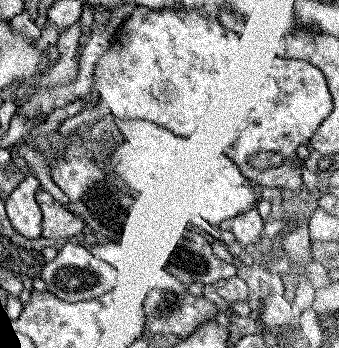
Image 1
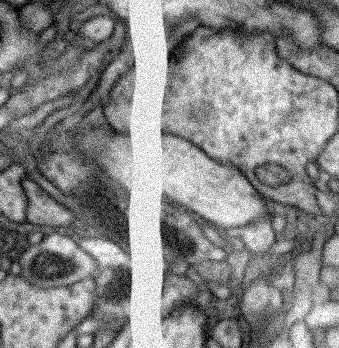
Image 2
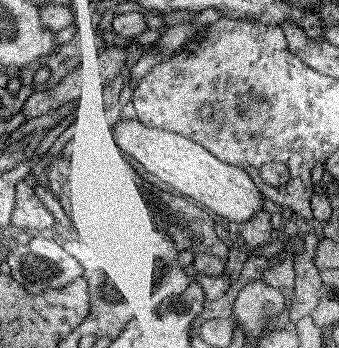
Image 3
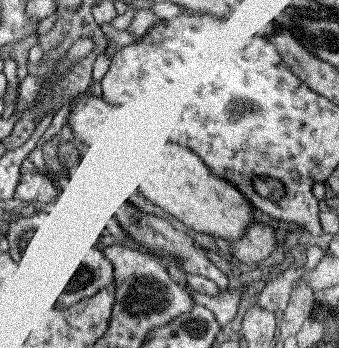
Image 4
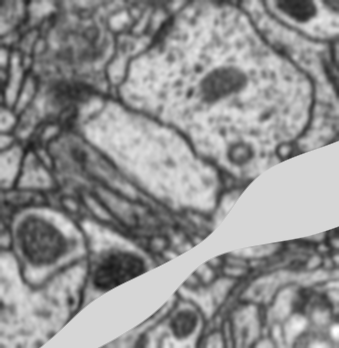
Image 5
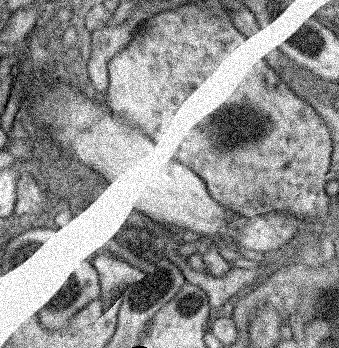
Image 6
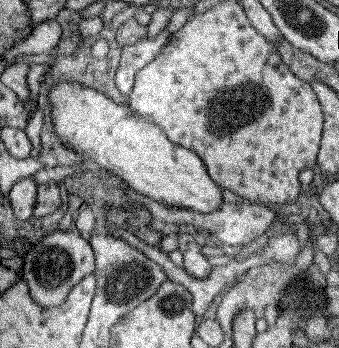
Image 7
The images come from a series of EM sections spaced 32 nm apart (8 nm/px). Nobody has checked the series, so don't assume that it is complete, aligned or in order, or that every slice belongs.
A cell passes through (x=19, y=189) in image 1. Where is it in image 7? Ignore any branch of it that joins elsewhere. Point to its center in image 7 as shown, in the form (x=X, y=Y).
(x=23, y=196)

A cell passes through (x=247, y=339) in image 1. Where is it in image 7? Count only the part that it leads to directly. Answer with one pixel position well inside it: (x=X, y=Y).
(x=212, y=334)

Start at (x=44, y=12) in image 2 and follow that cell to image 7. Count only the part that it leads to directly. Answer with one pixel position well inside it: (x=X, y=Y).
(x=46, y=37)

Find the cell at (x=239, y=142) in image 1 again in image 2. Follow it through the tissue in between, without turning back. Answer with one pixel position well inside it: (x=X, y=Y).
(x=226, y=93)

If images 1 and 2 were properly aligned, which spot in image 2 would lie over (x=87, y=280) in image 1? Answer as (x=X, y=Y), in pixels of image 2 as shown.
(x=65, y=269)

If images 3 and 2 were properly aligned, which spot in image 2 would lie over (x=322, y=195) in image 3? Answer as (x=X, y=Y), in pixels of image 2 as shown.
(x=328, y=192)

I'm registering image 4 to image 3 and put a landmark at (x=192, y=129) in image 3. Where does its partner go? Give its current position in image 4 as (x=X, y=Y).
(x=187, y=134)

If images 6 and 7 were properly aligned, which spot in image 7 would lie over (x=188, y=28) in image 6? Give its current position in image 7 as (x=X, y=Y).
(x=210, y=32)

